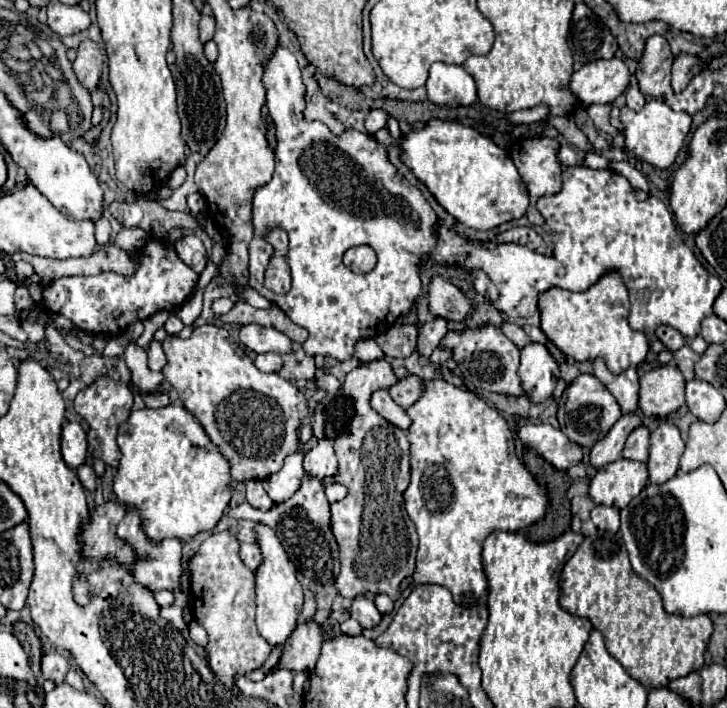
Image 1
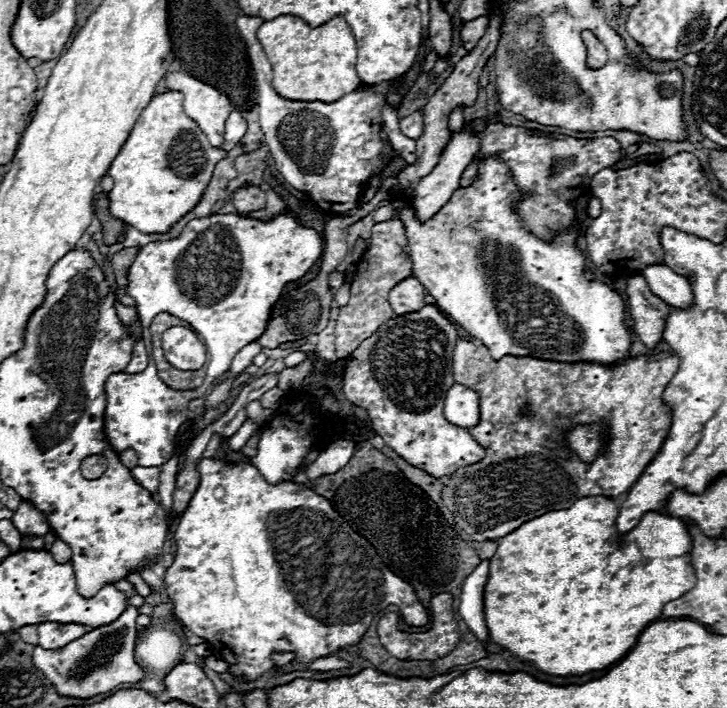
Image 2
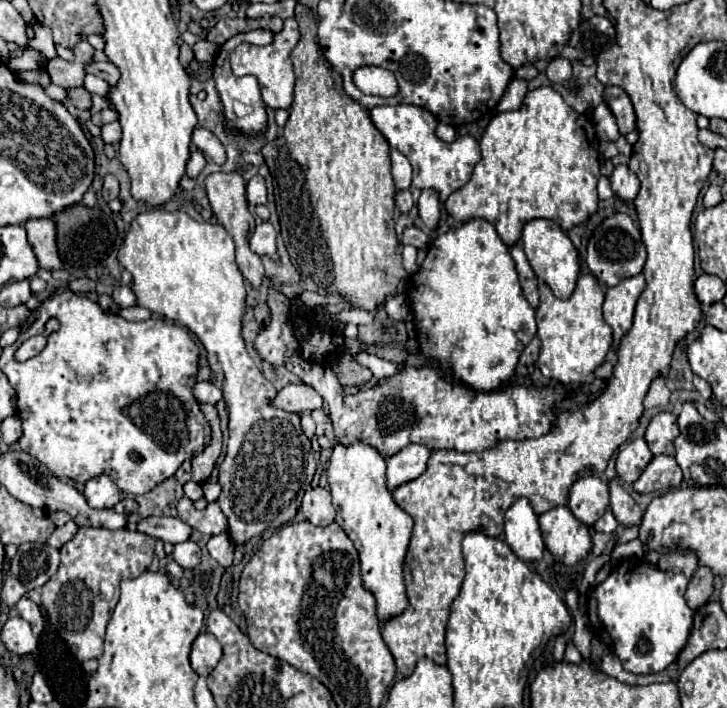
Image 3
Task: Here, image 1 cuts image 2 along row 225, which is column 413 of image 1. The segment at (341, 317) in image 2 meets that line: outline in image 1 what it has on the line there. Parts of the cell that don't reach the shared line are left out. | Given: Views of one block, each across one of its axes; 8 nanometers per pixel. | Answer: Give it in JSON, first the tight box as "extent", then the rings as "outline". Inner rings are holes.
{"extent":[388,376,422,410],"outline":[[[408,376],[400,382],[396,382],[388,392],[390,392],[392,400],[406,410],[420,398],[420,388],[422,388],[422,380],[418,376]]]}

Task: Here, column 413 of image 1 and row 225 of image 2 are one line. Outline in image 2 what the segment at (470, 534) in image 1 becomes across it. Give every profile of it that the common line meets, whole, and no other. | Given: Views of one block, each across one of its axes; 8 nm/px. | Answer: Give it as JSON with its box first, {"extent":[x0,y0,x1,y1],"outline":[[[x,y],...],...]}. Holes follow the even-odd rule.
{"extent":[400,158,632,364],"outline":[[[488,158],[480,164],[478,180],[468,188],[458,188],[448,204],[426,224],[420,224],[410,204],[406,204],[400,218],[406,226],[414,276],[428,294],[436,298],[436,306],[446,312],[454,324],[460,324],[488,346],[494,360],[500,360],[506,354],[558,362],[588,360],[604,364],[626,358],[632,340],[624,324],[624,300],[616,290],[604,286],[586,266],[582,252],[576,248],[578,228],[558,236],[554,244],[544,244],[522,230],[520,218],[510,210],[510,204],[516,200],[520,200],[520,192],[512,184],[508,168],[502,160]]]}

